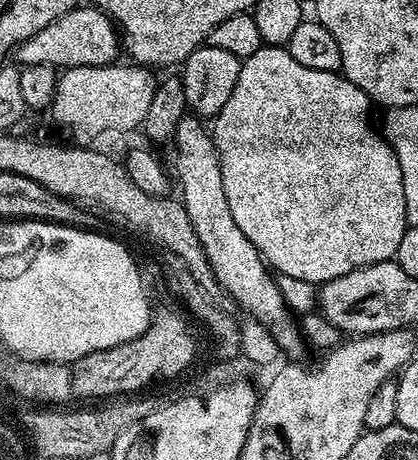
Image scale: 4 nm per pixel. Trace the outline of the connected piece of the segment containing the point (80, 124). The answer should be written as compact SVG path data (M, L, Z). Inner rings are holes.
M133 63L65 68L56 80L50 114L77 146L91 144L102 133L122 133L141 128L155 95L158 77L151 68Z

